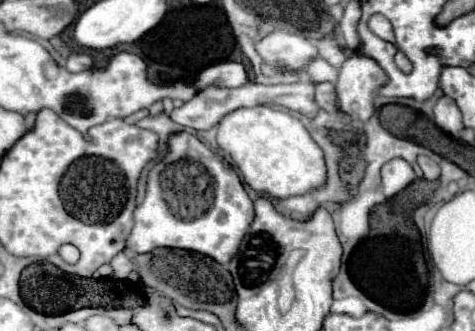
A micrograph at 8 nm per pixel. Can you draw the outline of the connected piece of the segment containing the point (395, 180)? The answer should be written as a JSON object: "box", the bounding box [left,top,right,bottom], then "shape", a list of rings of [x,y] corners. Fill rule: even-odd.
{"box":[382,158,416,198],"shape":[[[394,158],[382,166],[382,186],[384,186],[386,198],[392,198],[414,180],[416,180],[416,174],[412,166],[402,158]]]}

